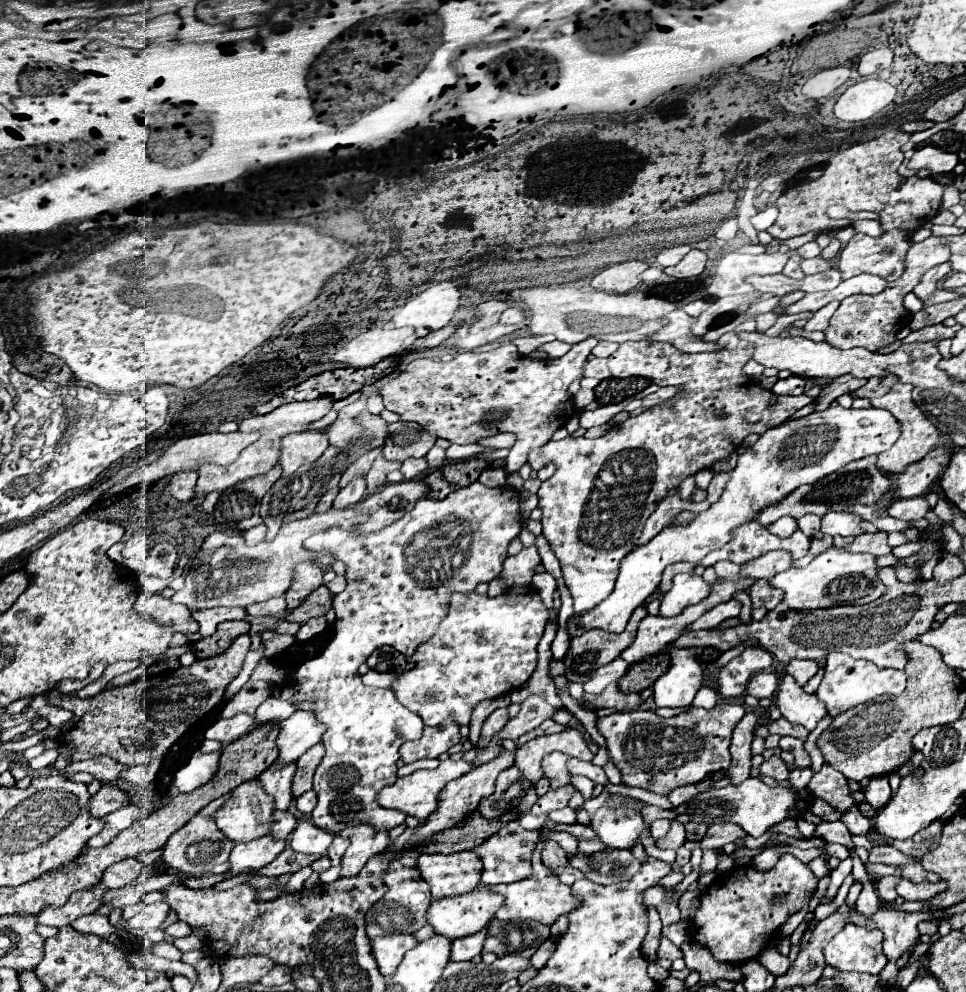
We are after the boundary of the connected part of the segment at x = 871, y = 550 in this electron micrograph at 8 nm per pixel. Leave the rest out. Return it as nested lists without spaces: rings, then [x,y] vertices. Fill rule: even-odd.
[[[885,532],[861,534],[845,550],[849,550],[849,552],[867,552],[867,554],[873,554],[873,556],[891,554],[891,548],[887,544],[887,534]]]

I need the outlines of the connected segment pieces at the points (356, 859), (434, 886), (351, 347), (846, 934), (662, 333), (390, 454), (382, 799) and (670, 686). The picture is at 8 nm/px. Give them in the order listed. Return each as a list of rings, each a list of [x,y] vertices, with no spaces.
[[[357,824],[341,832],[343,838],[347,838],[351,844],[341,860],[341,876],[353,878],[361,872],[361,868],[367,864],[367,860],[375,854],[379,854],[389,844],[389,832],[375,832],[369,824]]]
[[[473,850],[457,854],[419,854],[417,868],[429,884],[433,898],[471,892],[481,878],[481,860]]]
[[[371,328],[355,336],[351,342],[347,342],[339,352],[331,356],[331,360],[345,366],[353,366],[353,368],[375,366],[383,358],[401,352],[405,340],[411,334],[413,334],[413,328],[401,328],[401,330],[399,328],[393,328],[393,330]]]
[[[847,924],[823,948],[823,954],[827,964],[841,972],[879,974],[887,964],[881,940],[879,930],[865,930],[861,926]]]
[[[675,310],[675,312],[671,312],[671,314],[667,316],[667,320],[669,320],[669,324],[667,324],[665,328],[661,328],[661,330],[659,330],[651,340],[671,342],[673,346],[681,348],[683,352],[707,352],[707,350],[719,350],[719,348],[723,348],[723,346],[719,346],[717,342],[705,342],[703,338],[695,336],[695,334],[691,332],[691,324],[695,322],[695,318],[693,318],[693,316],[689,316],[689,314],[685,314],[683,310]]]
[[[393,422],[389,424],[389,438],[383,446],[383,456],[399,462],[411,456],[421,458],[431,450],[435,440],[437,438],[423,430],[417,422]]]
[[[445,760],[441,762],[435,770],[417,770],[405,778],[397,778],[395,784],[385,786],[379,794],[377,794],[377,802],[383,808],[393,808],[393,810],[401,810],[407,816],[415,816],[419,820],[425,820],[435,808],[437,808],[437,794],[455,778],[461,778],[463,774],[467,774],[473,766],[465,760]]]
[[[669,646],[667,654],[671,656],[669,670],[653,684],[655,704],[669,708],[689,708],[703,684],[703,668],[699,662],[699,654],[703,654],[703,650]]]

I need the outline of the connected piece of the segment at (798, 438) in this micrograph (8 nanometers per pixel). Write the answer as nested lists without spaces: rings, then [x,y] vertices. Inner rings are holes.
[[[829,406],[823,412],[813,412],[805,418],[767,430],[745,454],[739,456],[739,464],[735,470],[731,470],[731,482],[721,494],[721,500],[711,504],[711,508],[699,514],[689,526],[665,528],[649,544],[627,554],[627,558],[621,562],[617,584],[611,596],[599,606],[571,616],[567,622],[569,636],[575,638],[593,628],[611,634],[623,632],[633,610],[657,590],[661,574],[667,566],[675,562],[699,564],[711,550],[723,548],[731,540],[733,528],[755,520],[759,510],[777,504],[791,494],[791,490],[817,482],[821,476],[827,476],[853,460],[889,450],[897,442],[899,434],[901,426],[891,412],[881,408],[855,410],[843,406]]]

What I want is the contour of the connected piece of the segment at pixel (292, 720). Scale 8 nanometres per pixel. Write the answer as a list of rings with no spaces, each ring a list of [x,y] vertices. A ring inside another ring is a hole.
[[[297,710],[293,716],[279,724],[279,760],[295,762],[307,748],[321,740],[323,732],[323,724],[315,718],[315,714]]]

